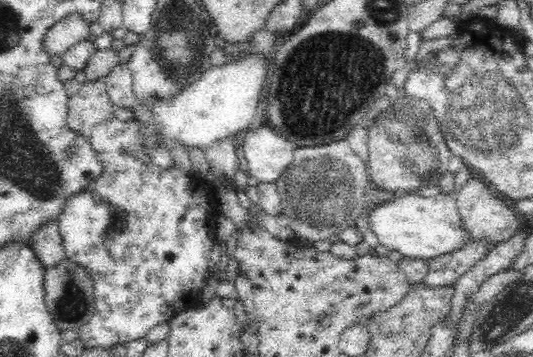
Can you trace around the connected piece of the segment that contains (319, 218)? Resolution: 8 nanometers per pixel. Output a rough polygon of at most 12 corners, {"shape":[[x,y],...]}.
{"shape":[[346,138],[294,148],[275,182],[300,243],[412,191],[380,190]]}

